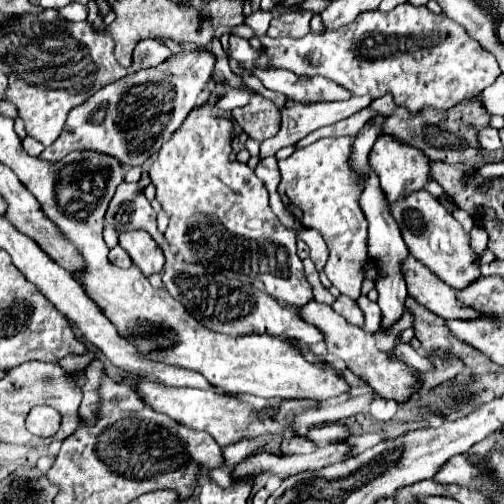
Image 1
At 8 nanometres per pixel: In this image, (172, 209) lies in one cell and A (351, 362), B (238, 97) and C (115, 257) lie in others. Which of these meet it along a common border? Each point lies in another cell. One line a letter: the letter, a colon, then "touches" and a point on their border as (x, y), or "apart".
A: touches (303, 304)
B: touches (219, 98)
C: apart

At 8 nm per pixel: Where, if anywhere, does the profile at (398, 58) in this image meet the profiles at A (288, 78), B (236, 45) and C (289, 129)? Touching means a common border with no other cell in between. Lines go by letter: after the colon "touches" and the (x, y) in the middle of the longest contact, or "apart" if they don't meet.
A: touches (306, 76)
B: touches (255, 58)
C: touches (362, 95)

